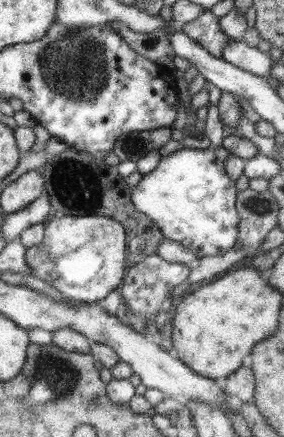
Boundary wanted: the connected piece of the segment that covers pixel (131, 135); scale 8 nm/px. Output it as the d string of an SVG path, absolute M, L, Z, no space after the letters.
M158 127L150 131L128 131L116 137L111 152L118 157L118 162L138 162L170 141L170 130L170 127Z

